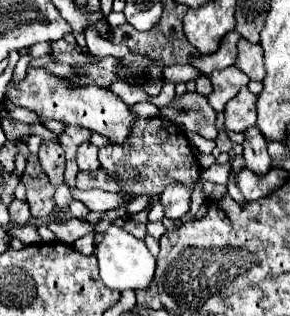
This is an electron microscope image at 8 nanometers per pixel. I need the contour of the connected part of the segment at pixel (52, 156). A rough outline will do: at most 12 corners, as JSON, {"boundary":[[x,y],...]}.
{"boundary":[[43,142],[39,160],[49,182],[63,184],[65,152],[55,142]]}

